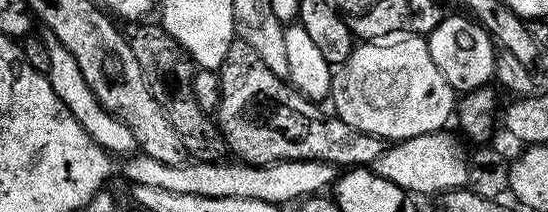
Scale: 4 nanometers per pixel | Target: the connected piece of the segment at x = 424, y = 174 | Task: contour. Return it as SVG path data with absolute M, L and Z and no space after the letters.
M447 132L426 133L392 144L374 161L375 172L389 179L389 183L397 183L397 187L406 189L411 195L440 195L449 189L464 188L467 184L469 153L463 150L464 142L458 136L455 138Z

